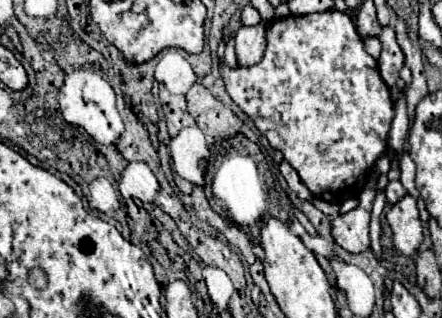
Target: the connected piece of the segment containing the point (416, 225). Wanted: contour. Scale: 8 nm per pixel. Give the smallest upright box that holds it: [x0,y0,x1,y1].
[386,194,422,258]

